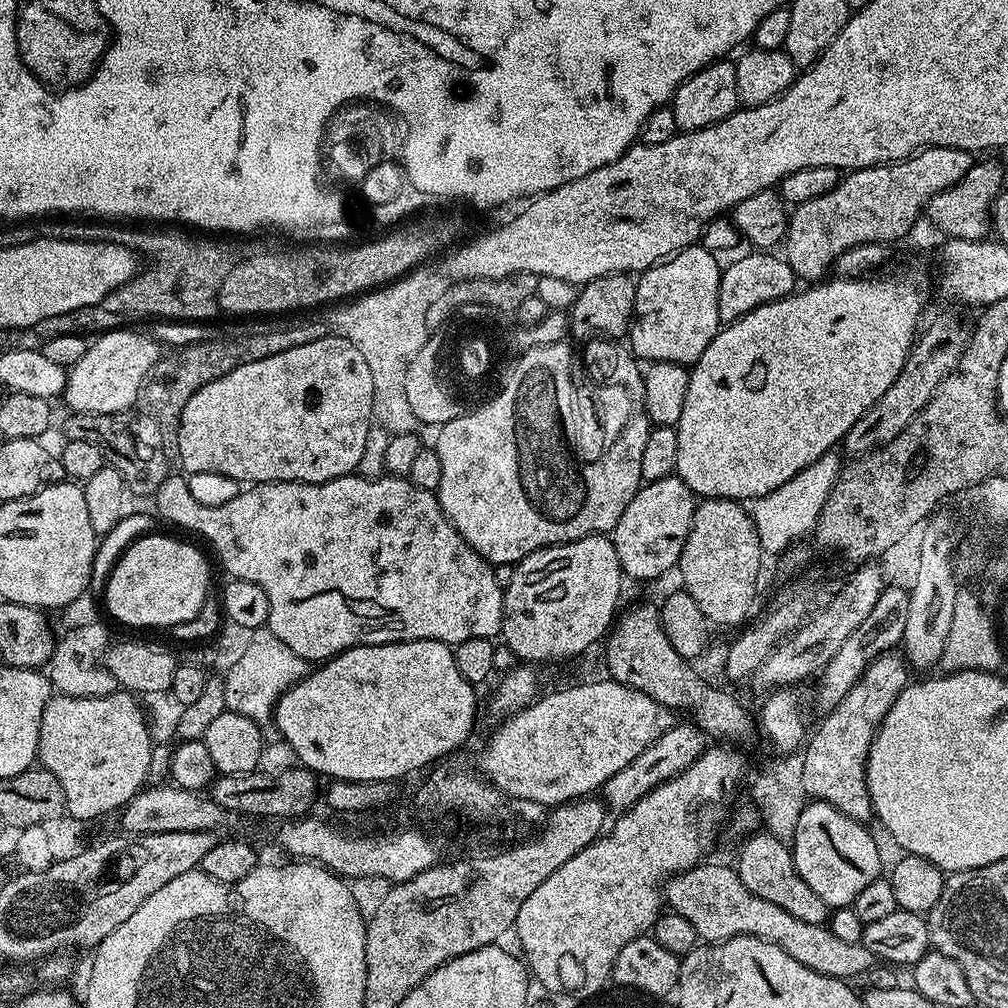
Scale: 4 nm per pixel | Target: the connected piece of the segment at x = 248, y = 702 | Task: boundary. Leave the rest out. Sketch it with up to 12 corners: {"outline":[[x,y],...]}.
{"outline":[[260,630],[228,668],[225,707],[261,726],[310,661]]}

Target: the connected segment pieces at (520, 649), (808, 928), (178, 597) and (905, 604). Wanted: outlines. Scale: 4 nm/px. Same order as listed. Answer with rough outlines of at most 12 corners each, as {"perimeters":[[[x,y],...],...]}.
{"perimeters":[[[608,534],[539,548],[504,589],[517,661],[568,660],[617,619]],[[701,862],[666,884],[701,941],[757,936],[845,982],[877,967],[750,894],[735,867]],[[173,535],[124,556],[103,603],[170,630],[209,599],[207,558]],[[888,586],[818,677],[838,706],[875,656],[904,639],[909,590]]]}

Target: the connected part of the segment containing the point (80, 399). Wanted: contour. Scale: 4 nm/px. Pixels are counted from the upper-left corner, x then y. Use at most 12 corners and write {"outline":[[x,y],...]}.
{"outline":[[97,335],[68,369],[72,412],[127,412],[152,375],[154,341]]}

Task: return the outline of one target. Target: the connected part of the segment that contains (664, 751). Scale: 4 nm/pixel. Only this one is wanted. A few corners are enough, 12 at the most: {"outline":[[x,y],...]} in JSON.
{"outline":[[678,722],[602,789],[609,809],[633,808],[704,752],[695,723]]}

